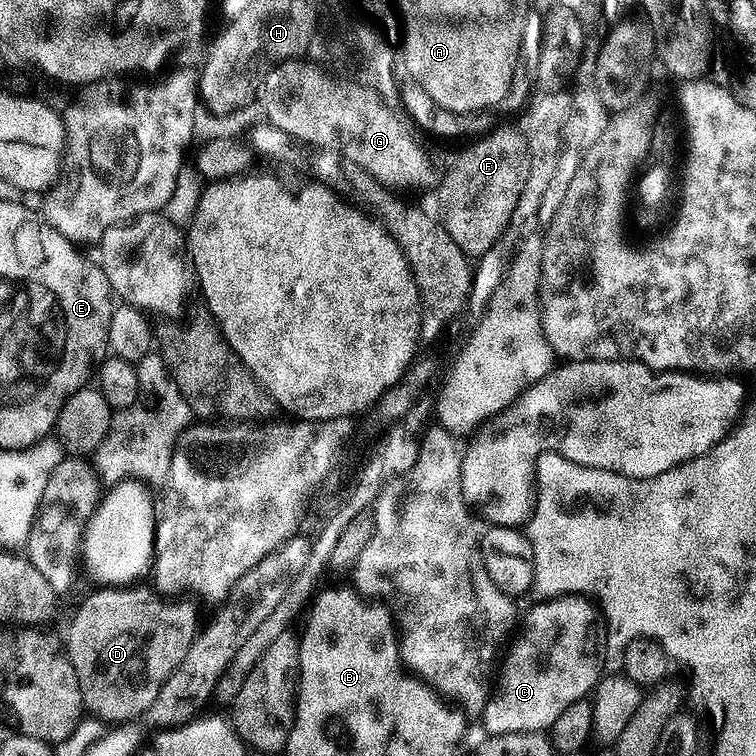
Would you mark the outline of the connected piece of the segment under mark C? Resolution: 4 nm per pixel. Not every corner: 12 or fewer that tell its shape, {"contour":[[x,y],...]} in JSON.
{"contour":[[536,602],[503,653],[483,731],[551,729],[602,675],[601,609]]}

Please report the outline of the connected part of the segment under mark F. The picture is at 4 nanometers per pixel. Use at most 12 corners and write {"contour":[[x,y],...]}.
{"contour":[[488,130],[439,181],[438,219],[479,258],[513,223],[531,162]]}

